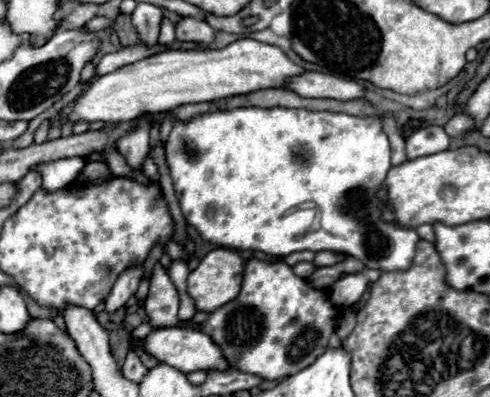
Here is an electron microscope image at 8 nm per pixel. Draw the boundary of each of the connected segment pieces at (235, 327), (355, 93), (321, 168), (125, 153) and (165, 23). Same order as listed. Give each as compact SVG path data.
M252 259L246 263L240 295L216 309L202 331L222 347L232 367L272 381L290 377L312 365L328 349L334 325L336 309L324 291L312 289L286 263Z
M306 71L298 75L296 79L290 79L286 83L286 89L296 91L302 97L328 97L338 101L368 101L366 89L356 83L354 79L336 77L330 73L318 73L318 71Z
M242 107L232 111L214 111L208 115L192 117L190 121L182 123L178 121L168 137L166 143L166 163L170 169L170 175L174 179L176 197L180 201L180 209L186 217L186 221L196 227L196 231L202 235L202 239L228 249L238 251L264 251L268 255L286 257L294 251L338 251L352 255L360 259L366 267L378 269L382 273L386 271L406 271L412 265L412 259L416 255L416 243L420 241L418 233L414 229L404 229L394 223L380 221L380 199L378 189L382 187L386 173L390 169L390 143L388 137L382 131L382 121L376 117L354 117L346 113L328 113L328 111L308 111L308 109L284 109L284 107Z
M140 115L138 119L138 127L124 135L124 139L120 139L120 155L126 159L128 167L132 167L134 171L142 171L142 165L150 153L150 145L148 145L148 131L150 131L150 123L148 123L148 115Z
M164 17L162 23L160 23L160 39L158 41L162 45L174 45L174 41L176 41L176 37L174 37L174 25L172 25L172 21L168 17Z

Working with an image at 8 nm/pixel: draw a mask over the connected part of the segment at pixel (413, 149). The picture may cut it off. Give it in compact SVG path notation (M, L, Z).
M430 125L424 129L418 129L406 139L406 157L416 159L432 153L442 153L450 147L450 137L446 135L444 127Z

